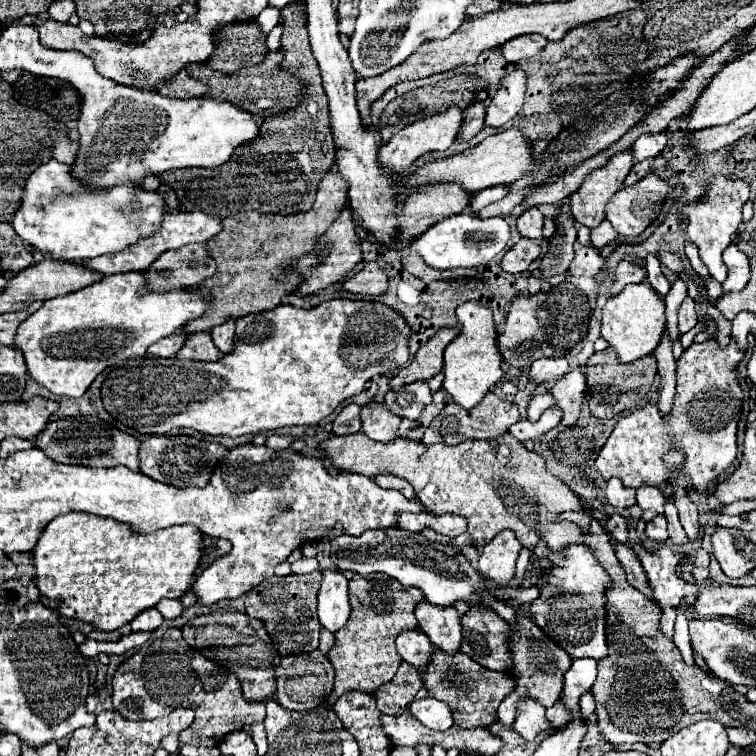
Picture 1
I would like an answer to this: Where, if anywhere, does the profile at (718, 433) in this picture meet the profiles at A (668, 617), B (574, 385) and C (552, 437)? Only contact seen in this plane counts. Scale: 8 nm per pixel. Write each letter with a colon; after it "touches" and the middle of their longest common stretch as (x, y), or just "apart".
A: apart
B: apart
C: touches (599, 453)

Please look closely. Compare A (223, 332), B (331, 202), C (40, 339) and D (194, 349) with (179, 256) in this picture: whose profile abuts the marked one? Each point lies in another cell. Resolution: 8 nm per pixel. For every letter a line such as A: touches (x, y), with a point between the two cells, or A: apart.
A: apart
B: touches (215, 264)
C: touches (162, 292)
D: apart

